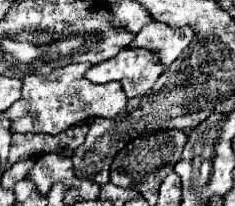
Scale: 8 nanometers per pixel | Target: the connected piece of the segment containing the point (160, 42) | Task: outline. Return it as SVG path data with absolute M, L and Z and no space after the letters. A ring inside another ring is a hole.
M151 21L135 35L131 47L145 47L151 51L159 51L159 63L163 63L167 69L183 53L183 49L191 43L191 39L193 31L190 27L173 29L165 23Z

